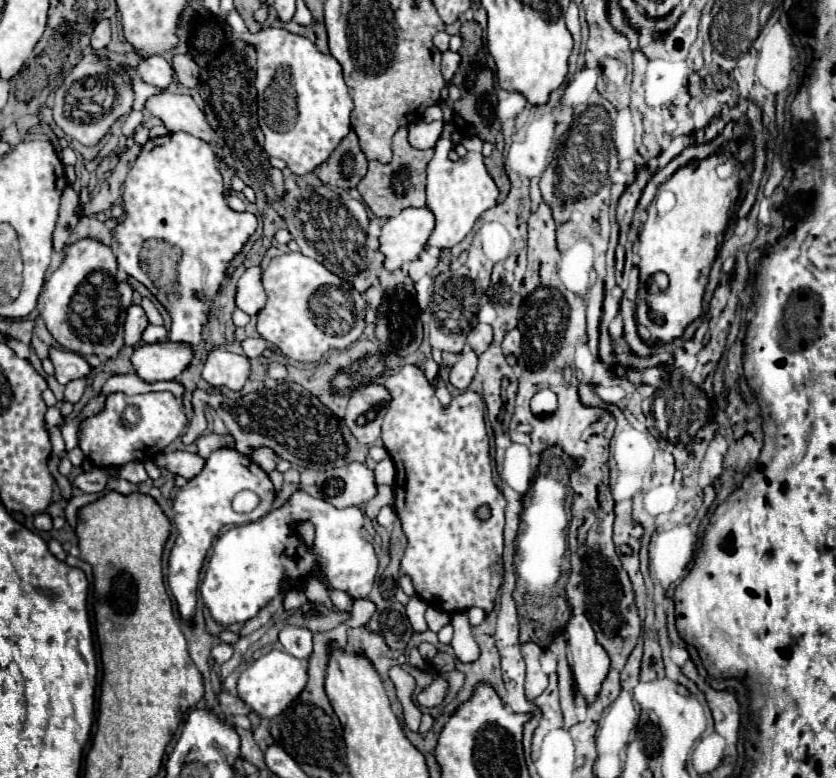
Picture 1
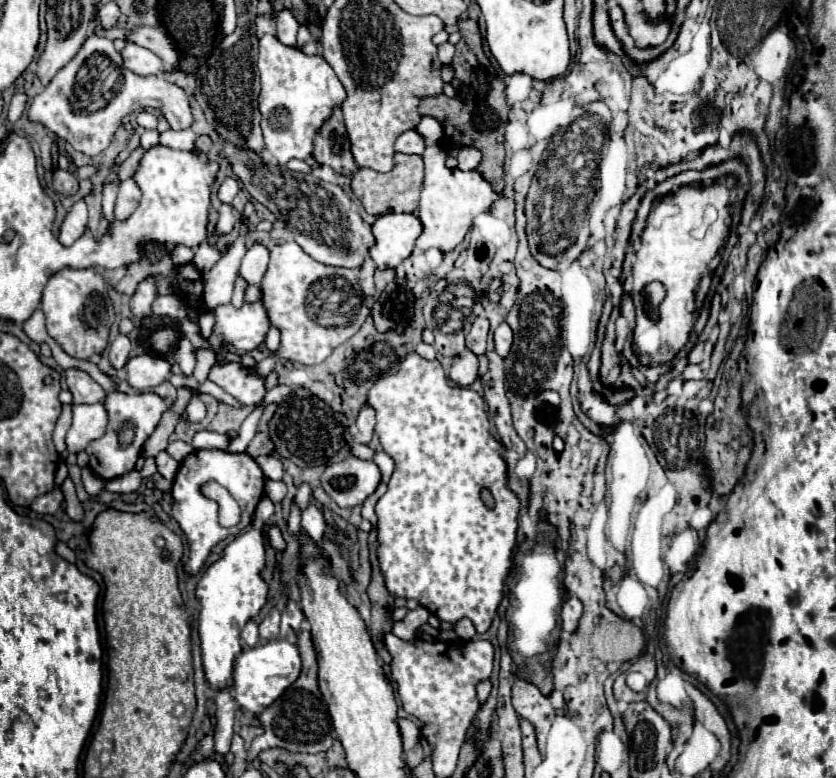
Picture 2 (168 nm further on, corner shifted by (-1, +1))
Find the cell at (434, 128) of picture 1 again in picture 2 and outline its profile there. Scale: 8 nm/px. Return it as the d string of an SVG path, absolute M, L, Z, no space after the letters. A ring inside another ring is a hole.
M408 130L402 136L398 136L398 140L394 144L394 150L402 152L402 154L422 154L424 148L426 148L424 138L420 134L416 134L414 130Z

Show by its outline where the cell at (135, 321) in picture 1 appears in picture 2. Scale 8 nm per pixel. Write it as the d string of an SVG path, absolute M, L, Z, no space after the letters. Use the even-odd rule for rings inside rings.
M122 334L110 344L110 348L108 348L108 360L110 360L110 364L116 370L124 368L126 360L128 360L128 354L130 354L130 348L132 348L130 340L126 336L122 336Z

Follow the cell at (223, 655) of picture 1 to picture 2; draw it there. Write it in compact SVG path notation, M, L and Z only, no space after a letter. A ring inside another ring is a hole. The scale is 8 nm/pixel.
M250 620L244 626L244 630L242 630L242 642L244 642L246 648L252 648L252 646L256 646L258 640L260 640L260 636L258 636L258 624L254 620Z

